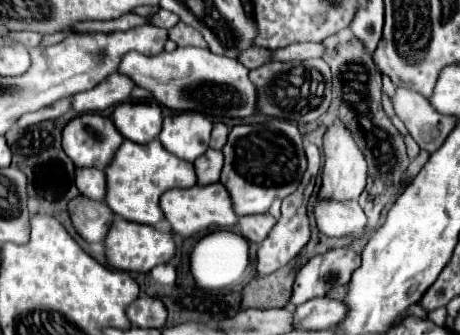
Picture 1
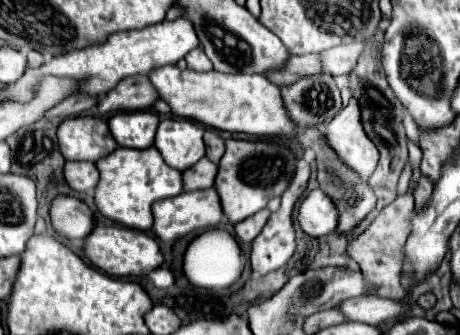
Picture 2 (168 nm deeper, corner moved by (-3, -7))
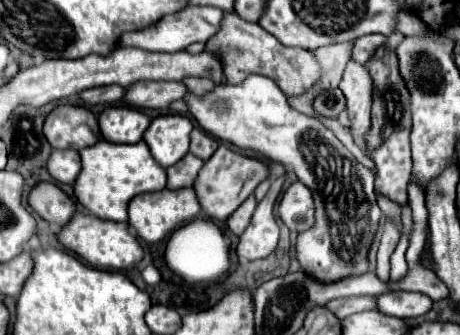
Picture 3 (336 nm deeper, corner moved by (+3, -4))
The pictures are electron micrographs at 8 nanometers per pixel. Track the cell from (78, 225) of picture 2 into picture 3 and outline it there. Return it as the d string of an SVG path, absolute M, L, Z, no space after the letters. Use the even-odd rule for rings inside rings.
M36 183L28 193L30 207L44 219L64 225L74 213L74 201L52 183Z

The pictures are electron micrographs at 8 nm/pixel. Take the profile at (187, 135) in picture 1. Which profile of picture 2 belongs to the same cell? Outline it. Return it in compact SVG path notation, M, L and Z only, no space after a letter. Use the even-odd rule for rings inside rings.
M168 118L158 126L154 146L160 150L168 166L184 172L206 156L202 136L204 128L200 124L182 118Z

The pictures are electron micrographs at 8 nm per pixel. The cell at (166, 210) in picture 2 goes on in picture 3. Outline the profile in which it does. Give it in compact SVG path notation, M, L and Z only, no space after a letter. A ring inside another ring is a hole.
M190 187L188 189L176 189L176 191L162 189L156 193L140 193L140 195L132 197L132 201L128 203L128 225L146 243L158 243L178 223L194 219L198 213L200 213L200 203L196 201L194 189L190 189Z

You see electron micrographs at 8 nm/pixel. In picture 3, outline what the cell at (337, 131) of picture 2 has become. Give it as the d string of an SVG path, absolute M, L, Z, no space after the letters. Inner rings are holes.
M348 61L340 89L348 101L348 113L352 117L352 137L364 147L364 133L370 129L370 105L372 105L372 77L366 65Z

